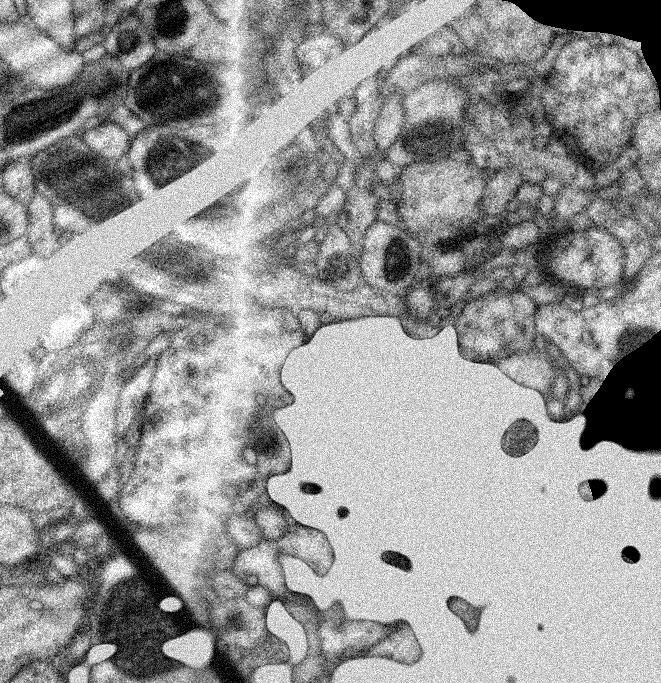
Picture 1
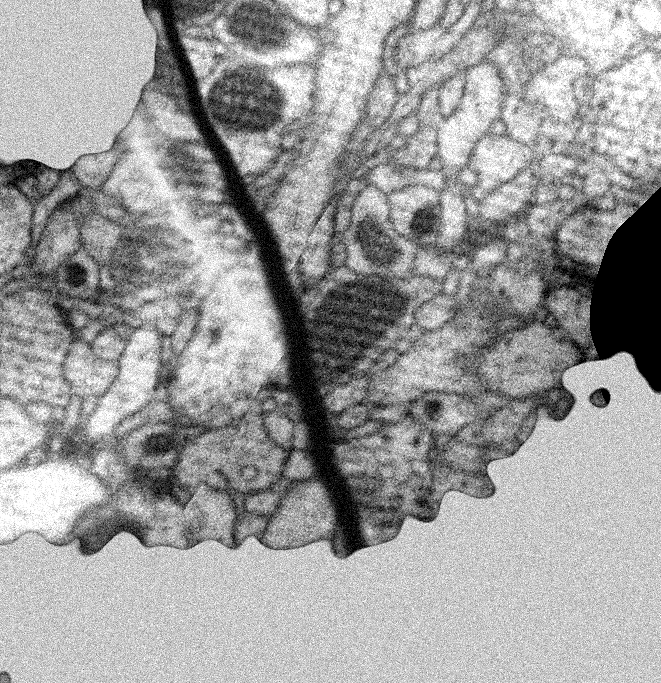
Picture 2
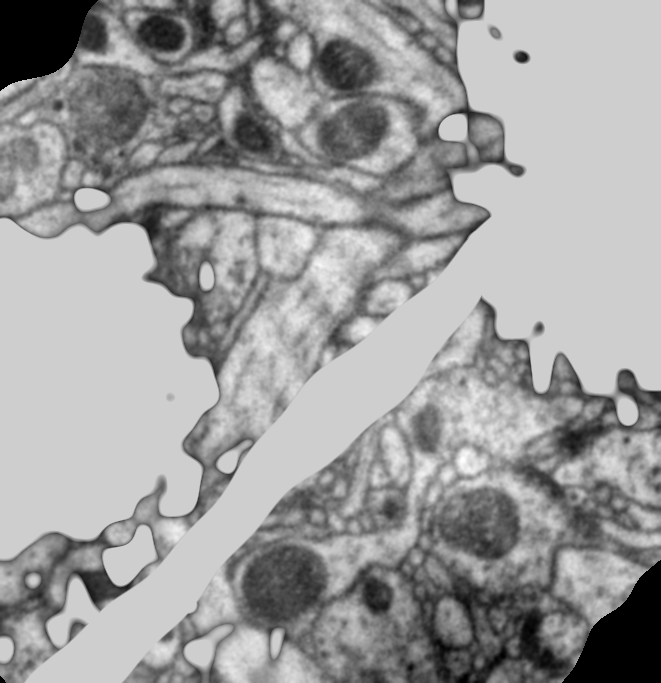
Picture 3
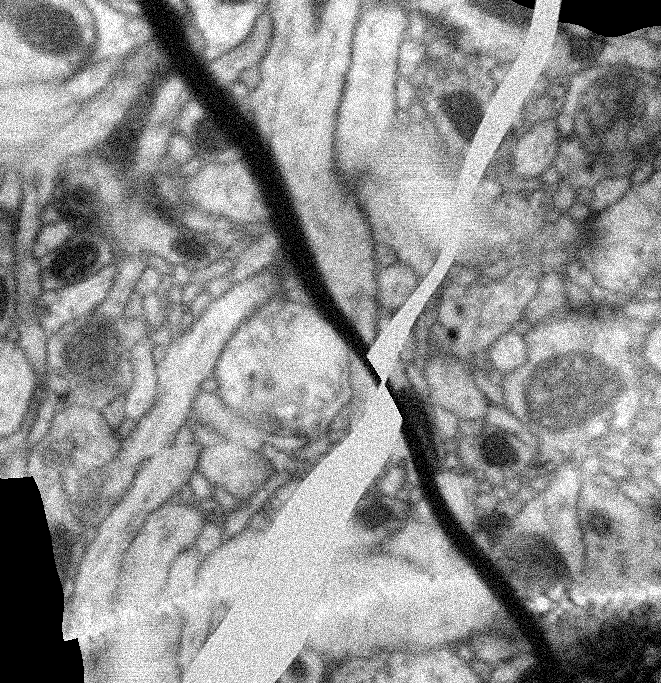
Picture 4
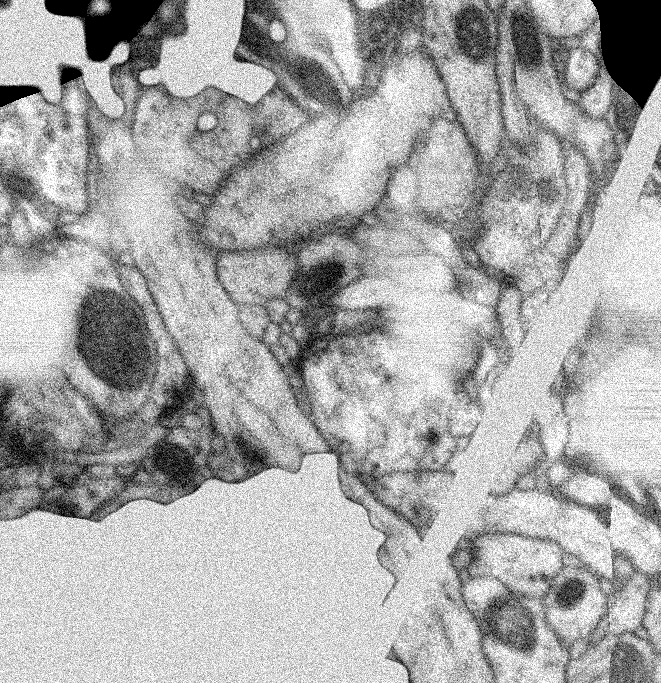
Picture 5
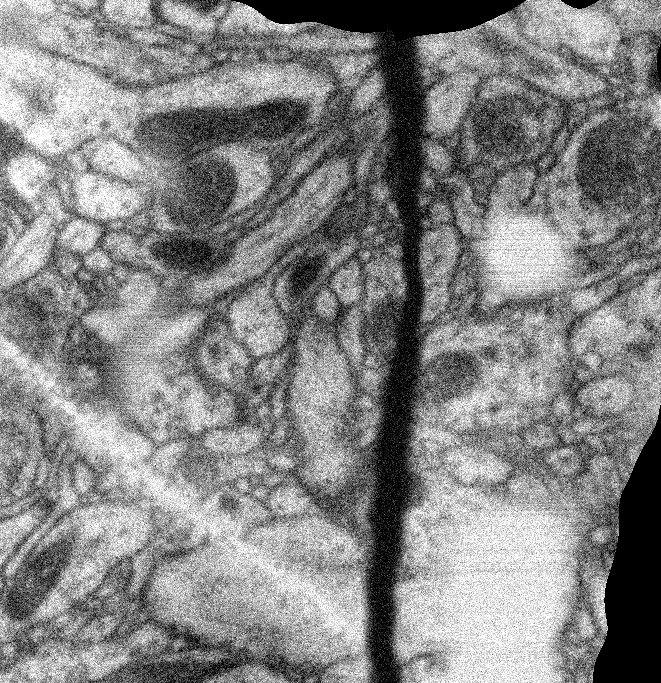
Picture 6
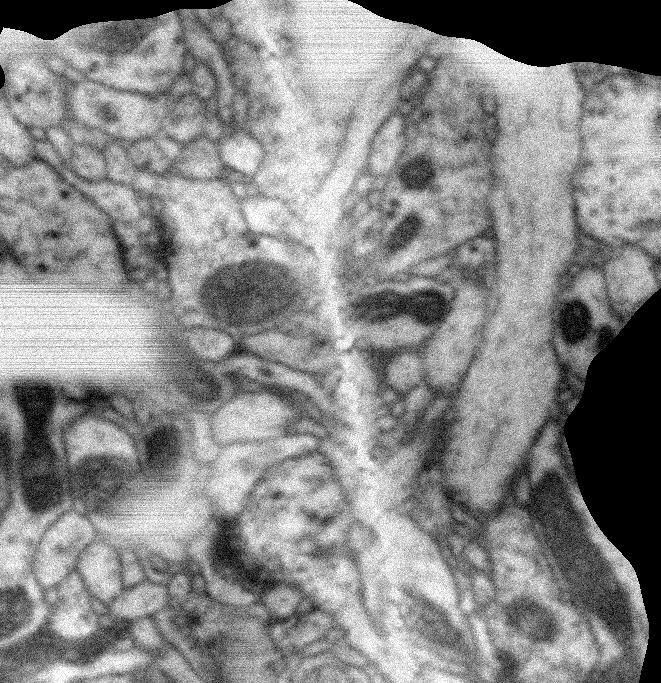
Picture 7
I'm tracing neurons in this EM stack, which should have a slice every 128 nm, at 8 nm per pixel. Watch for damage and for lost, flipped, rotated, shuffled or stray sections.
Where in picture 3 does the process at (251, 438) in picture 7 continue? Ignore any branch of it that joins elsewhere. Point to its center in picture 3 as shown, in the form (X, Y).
(282, 241)

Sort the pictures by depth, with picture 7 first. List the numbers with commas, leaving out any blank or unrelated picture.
7, 6, 3, 4, 5, 2, 1

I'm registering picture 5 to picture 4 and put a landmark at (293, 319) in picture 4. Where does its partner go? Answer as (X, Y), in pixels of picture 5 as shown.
(400, 449)

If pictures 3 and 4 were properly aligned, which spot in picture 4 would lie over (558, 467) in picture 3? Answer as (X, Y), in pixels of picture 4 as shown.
(592, 289)

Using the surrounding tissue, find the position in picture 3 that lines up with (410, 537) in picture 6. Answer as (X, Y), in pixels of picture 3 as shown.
(352, 622)

